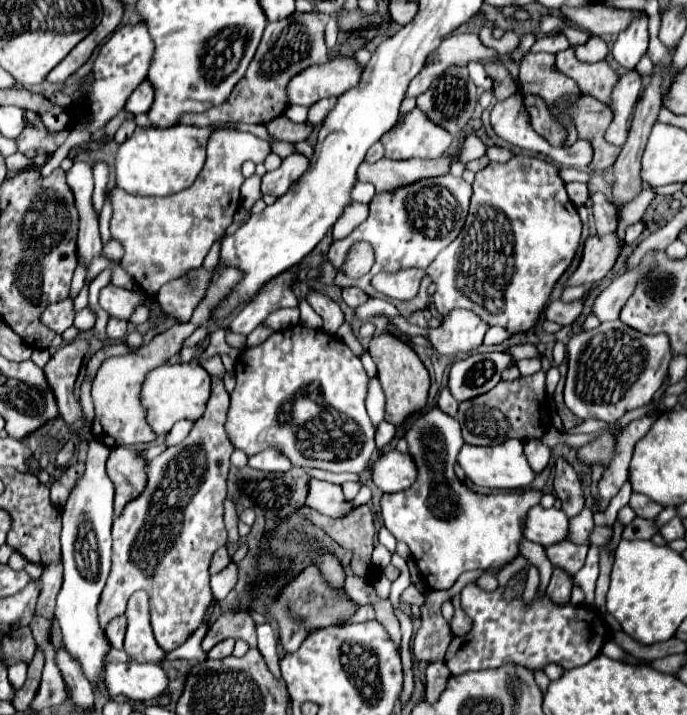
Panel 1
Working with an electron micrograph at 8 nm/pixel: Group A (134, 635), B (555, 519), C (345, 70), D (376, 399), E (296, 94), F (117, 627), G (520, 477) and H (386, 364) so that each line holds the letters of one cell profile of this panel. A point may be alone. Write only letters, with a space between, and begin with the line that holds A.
A
B
C E
D
F
G
H

